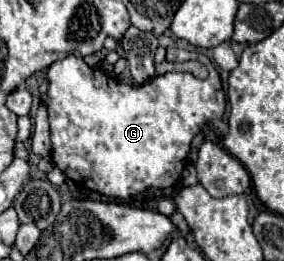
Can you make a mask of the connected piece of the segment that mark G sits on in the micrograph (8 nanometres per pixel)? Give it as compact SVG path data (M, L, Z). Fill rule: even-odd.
M167 48L167 60L173 62L199 60L201 64L207 66L209 76L205 80L199 80L187 72L167 72L163 76L155 76L153 80L141 86L129 86L129 84L117 84L101 68L89 68L83 62L83 58L73 54L49 66L47 104L53 132L51 158L55 166L65 172L65 176L69 176L77 184L83 184L89 190L95 190L111 198L129 198L151 186L171 188L173 184L179 182L185 164L183 158L187 158L193 136L201 132L205 122L223 116L226 93L221 88L219 72L213 68L213 62L205 54L181 48Z

